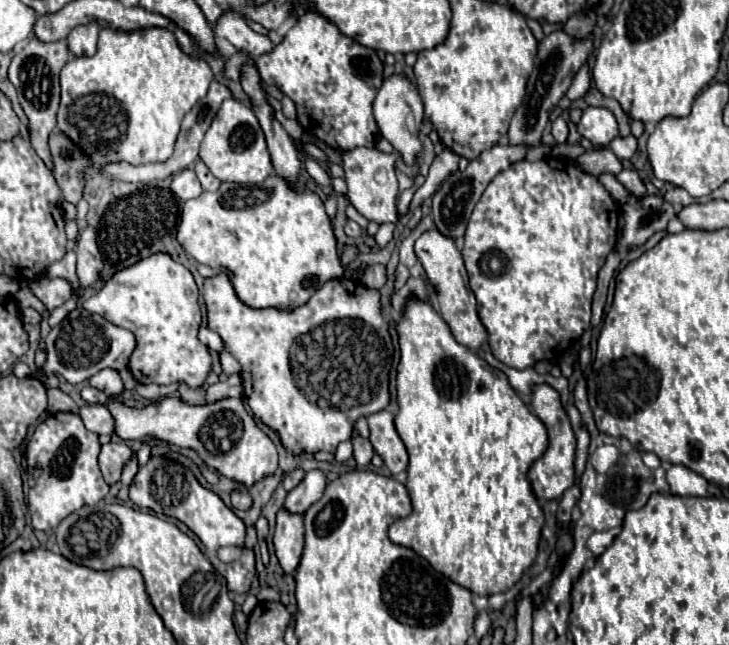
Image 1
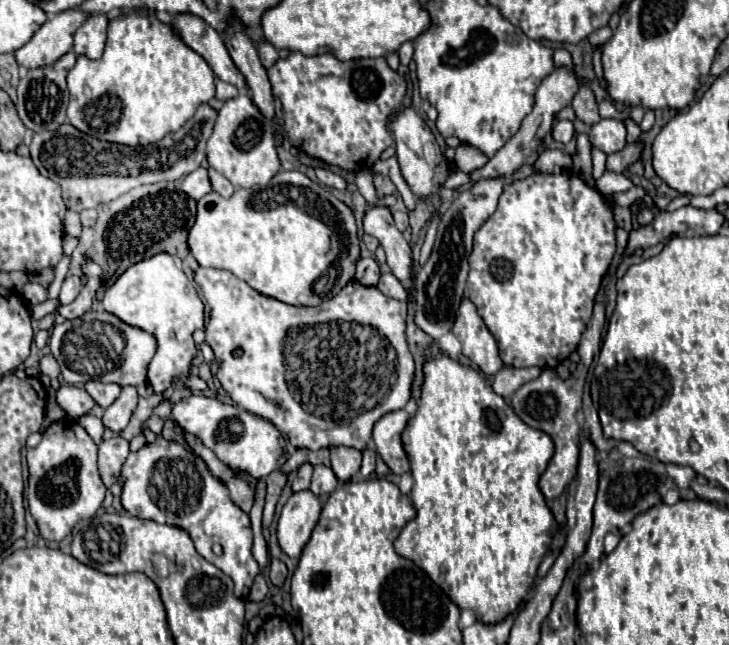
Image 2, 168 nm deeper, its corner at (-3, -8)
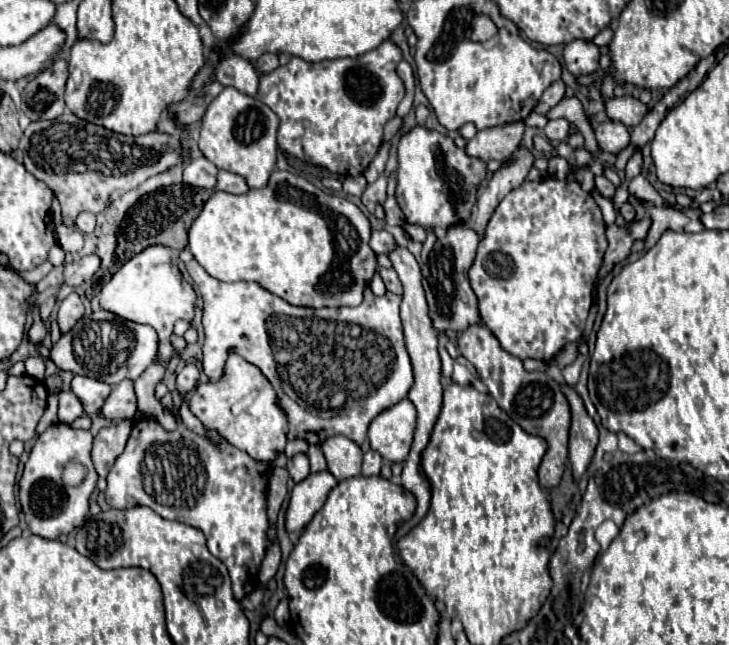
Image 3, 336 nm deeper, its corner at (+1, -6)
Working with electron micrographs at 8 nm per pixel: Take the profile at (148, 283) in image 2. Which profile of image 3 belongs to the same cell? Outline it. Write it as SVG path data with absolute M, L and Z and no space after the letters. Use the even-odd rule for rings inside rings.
M152 246L128 260L104 286L100 292L100 306L124 320L132 320L138 324L148 324L158 332L160 338L160 354L158 362L166 364L172 346L170 334L176 320L192 320L194 318L196 294L192 286L182 278L178 264L172 258L172 250L164 246Z

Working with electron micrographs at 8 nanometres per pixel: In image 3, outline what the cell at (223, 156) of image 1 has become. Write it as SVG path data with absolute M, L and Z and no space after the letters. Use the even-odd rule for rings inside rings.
M224 88L206 108L200 126L200 150L220 170L236 172L248 180L250 188L264 188L276 166L276 132L278 116L260 100L238 92L236 88Z

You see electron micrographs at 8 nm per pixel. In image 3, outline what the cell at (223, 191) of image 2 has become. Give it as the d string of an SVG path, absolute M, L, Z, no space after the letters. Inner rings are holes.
M220 170L218 172L218 184L216 184L218 190L224 190L224 192L230 192L230 194L244 194L250 190L250 186L246 184L246 180L234 172L226 172L226 170Z

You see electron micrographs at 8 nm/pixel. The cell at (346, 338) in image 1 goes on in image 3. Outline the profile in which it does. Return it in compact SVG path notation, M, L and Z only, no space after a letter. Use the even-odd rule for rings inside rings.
M190 260L186 264L186 270L204 298L204 374L210 380L218 380L222 376L228 352L238 352L248 362L256 364L276 388L278 400L288 414L290 440L304 438L308 444L322 444L326 438L342 434L362 446L374 416L406 398L414 378L410 356L404 346L400 296L394 296L390 292L386 292L384 296L374 296L368 288L360 306L314 310L292 306L276 294L264 290L256 282L220 282L204 272L204 268L196 260Z

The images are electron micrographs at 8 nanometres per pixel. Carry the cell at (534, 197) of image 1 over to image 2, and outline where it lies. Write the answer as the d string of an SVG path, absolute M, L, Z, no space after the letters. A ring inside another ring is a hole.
M540 174L512 182L496 212L476 230L466 296L478 308L498 342L500 358L512 368L556 368L576 348L588 328L594 298L616 252L616 222L608 200L576 174Z

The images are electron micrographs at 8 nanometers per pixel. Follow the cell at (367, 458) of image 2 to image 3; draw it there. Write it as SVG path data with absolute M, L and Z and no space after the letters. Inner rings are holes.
M368 450L364 454L364 464L362 464L362 474L364 476L378 476L380 474L380 466L382 466L382 456L374 450Z

